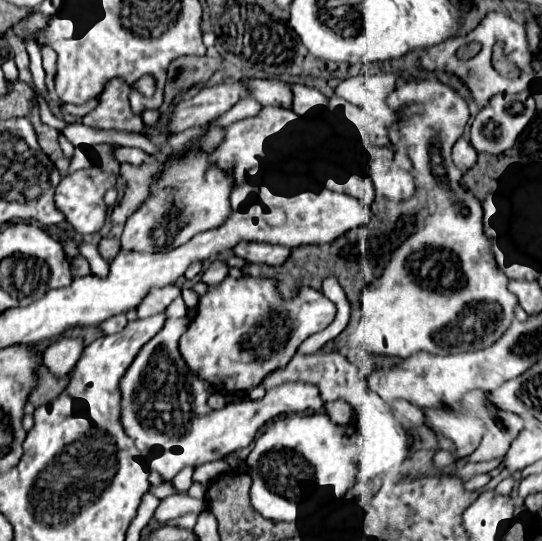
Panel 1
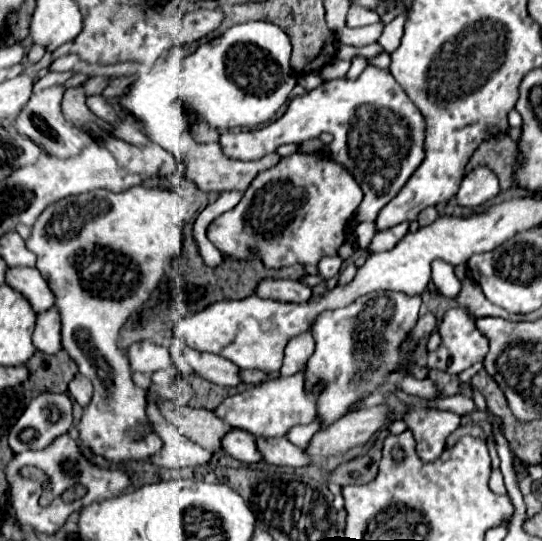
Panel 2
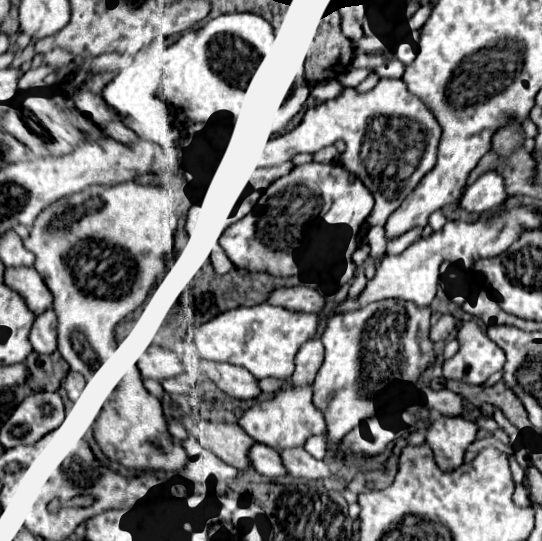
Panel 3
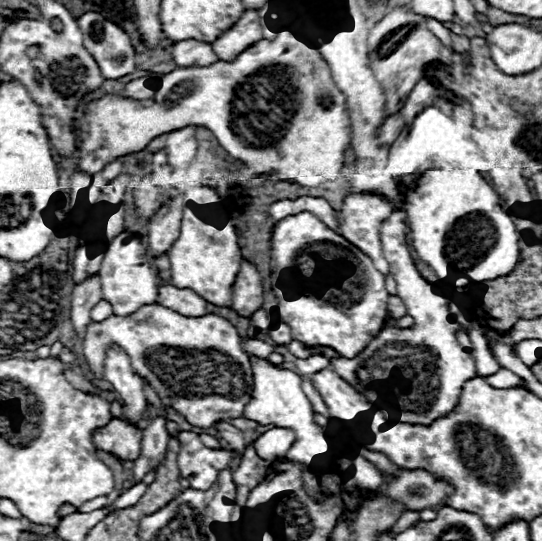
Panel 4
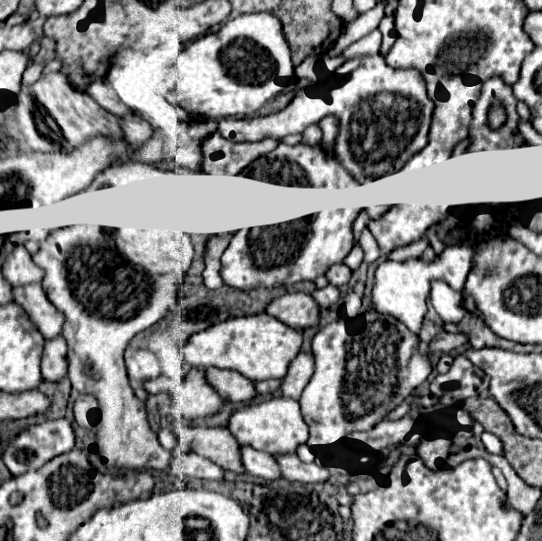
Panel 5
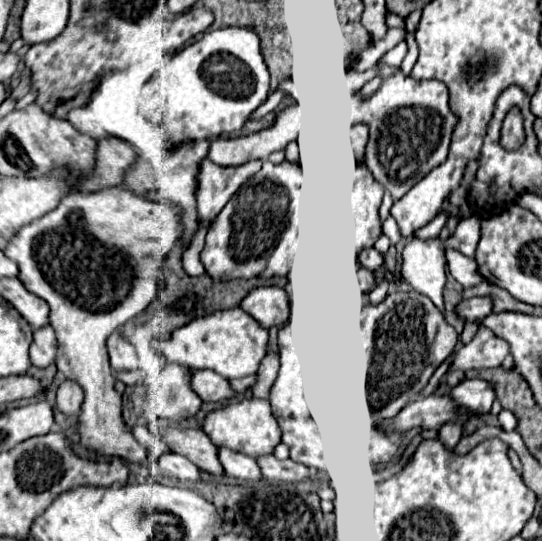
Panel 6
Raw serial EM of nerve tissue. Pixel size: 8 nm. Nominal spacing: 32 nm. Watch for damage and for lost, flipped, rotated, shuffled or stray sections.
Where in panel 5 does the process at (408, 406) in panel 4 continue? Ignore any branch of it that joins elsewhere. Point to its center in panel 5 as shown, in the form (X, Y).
(385, 118)

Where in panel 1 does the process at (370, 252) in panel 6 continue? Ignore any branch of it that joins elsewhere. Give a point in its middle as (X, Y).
(215, 272)

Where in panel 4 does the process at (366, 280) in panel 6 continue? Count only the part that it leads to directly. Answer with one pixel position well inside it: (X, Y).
(259, 320)

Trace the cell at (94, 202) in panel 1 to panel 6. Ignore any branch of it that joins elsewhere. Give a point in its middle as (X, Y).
(487, 350)

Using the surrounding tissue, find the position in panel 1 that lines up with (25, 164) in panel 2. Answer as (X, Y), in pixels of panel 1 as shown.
(516, 379)

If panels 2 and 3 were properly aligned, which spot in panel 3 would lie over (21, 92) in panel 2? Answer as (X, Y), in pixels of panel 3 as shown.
(9, 85)

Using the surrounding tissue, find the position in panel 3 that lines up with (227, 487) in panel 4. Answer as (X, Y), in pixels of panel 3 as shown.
(500, 333)

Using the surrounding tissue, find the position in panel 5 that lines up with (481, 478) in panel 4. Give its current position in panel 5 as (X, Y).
(486, 55)

